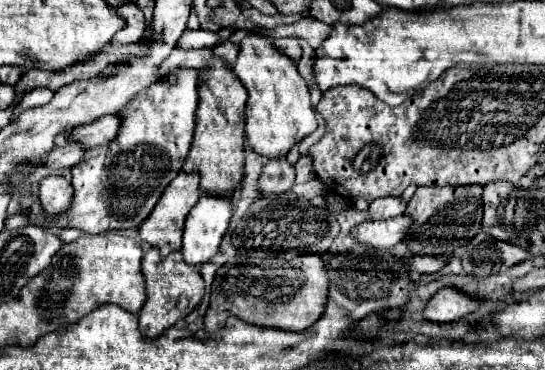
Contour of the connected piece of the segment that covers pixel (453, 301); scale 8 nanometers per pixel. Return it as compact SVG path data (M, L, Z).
M442 288L438 294L426 304L424 318L430 322L454 322L464 318L466 314L474 312L480 306L478 300L454 290L454 288Z

